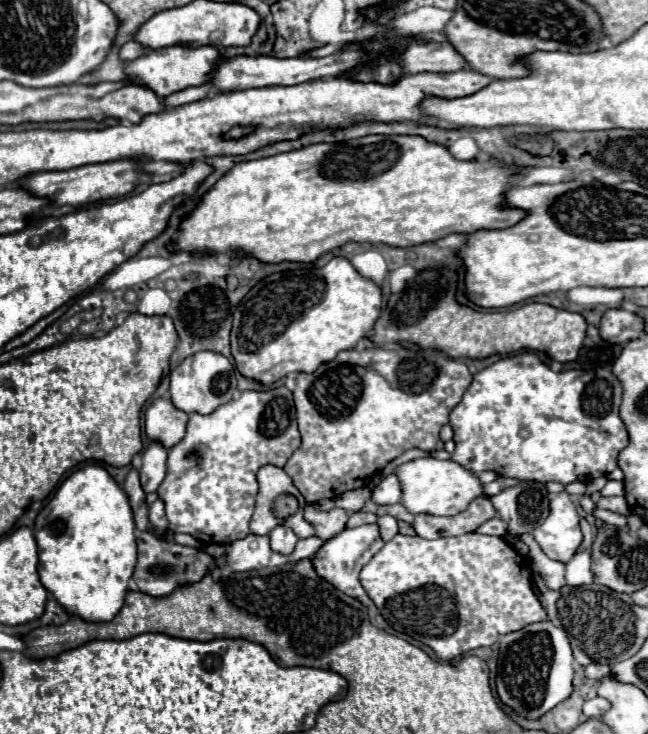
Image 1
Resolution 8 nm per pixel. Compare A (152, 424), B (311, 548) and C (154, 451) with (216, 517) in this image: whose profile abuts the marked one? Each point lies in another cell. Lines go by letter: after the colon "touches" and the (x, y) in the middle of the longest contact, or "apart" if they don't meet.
A: touches (183, 434)
B: apart
C: touches (165, 471)

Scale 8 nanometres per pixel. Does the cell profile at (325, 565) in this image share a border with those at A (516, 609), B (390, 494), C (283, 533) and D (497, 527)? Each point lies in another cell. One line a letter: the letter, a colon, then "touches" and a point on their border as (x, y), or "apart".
A: touches (367, 593)
B: apart
C: apart
D: apart

